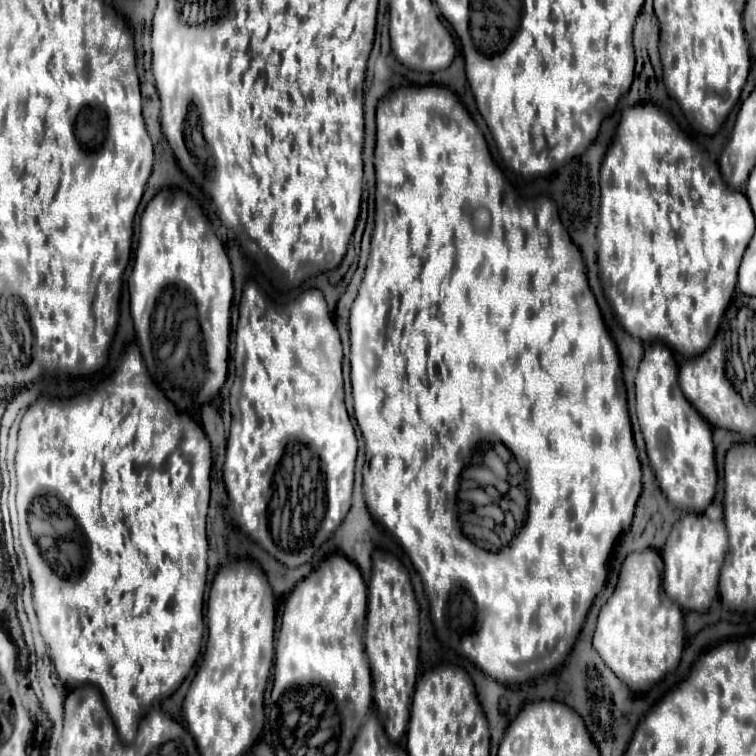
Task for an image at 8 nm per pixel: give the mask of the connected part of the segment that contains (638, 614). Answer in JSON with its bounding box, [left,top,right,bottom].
[593,549,683,691]

